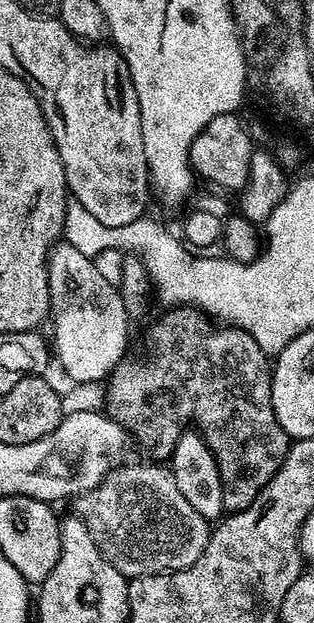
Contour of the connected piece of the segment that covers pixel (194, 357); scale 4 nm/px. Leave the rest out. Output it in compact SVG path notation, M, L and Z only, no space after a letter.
M178 306L164 312L164 315L152 326L152 331L148 334L148 354L140 354L137 358L125 356L120 363L112 369L111 374L106 379L106 413L119 426L128 433L129 439L136 442L148 454L153 454L153 459L171 459L174 452L174 444L182 437L186 427L191 424L206 440L214 460L218 464L220 479L224 485L224 509L228 512L245 510L260 494L260 490L278 472L282 460L288 454L290 439L288 434L276 423L276 417L272 411L272 378L270 375L270 358L264 353L264 349L244 330L239 330L237 326L227 324L213 324L208 315L191 307Z

